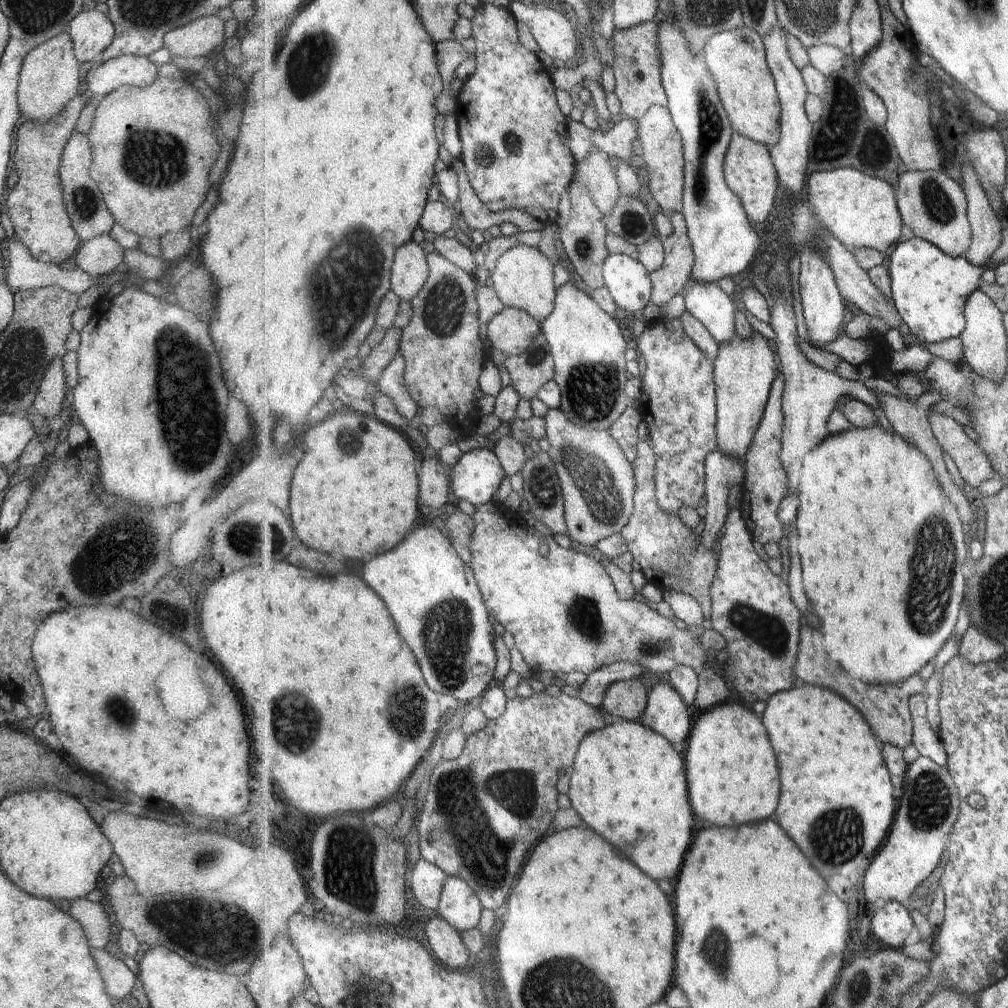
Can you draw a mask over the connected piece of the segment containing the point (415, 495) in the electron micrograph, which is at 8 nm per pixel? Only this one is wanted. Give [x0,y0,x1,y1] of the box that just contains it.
[291,408,421,561]

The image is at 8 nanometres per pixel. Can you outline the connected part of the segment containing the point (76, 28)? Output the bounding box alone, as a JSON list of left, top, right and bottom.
[65,7,115,64]

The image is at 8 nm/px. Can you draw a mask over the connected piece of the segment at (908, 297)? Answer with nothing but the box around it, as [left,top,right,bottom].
[890,237,985,344]

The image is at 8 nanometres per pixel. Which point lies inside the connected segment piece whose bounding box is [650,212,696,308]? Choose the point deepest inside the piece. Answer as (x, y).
(670, 279)

